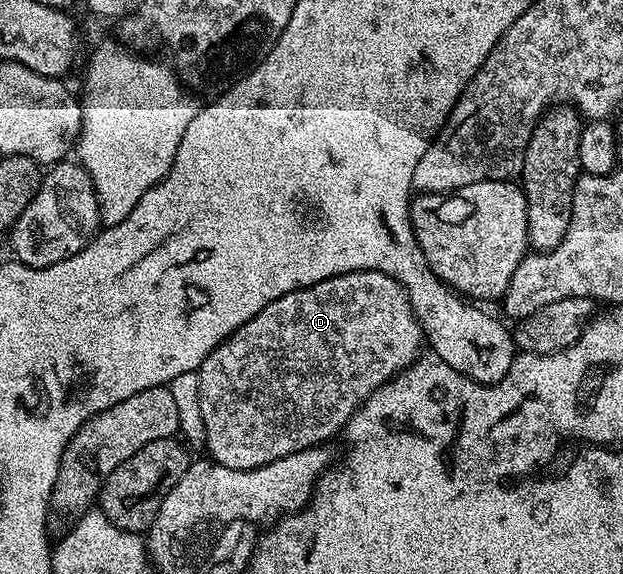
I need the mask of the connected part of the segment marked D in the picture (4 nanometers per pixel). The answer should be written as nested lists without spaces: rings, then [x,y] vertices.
[[[356,271],[355,273],[341,273],[332,279],[324,279],[312,287],[304,287],[268,303],[264,311],[260,311],[248,323],[244,323],[231,337],[226,337],[204,359],[204,363],[197,369],[198,375],[198,402],[200,415],[204,419],[207,449],[209,460],[217,465],[232,467],[233,469],[255,469],[270,465],[276,459],[299,453],[305,449],[312,449],[326,443],[329,437],[334,437],[345,430],[350,417],[363,405],[365,401],[385,382],[398,373],[403,373],[413,361],[418,360],[424,349],[422,325],[410,306],[406,288],[396,279],[384,275],[380,271]]]

